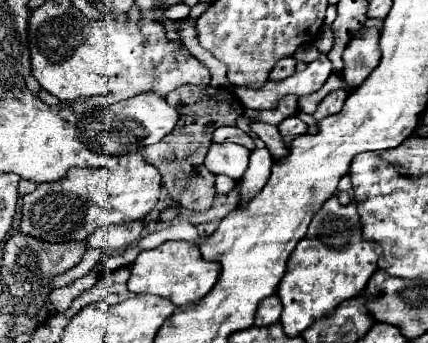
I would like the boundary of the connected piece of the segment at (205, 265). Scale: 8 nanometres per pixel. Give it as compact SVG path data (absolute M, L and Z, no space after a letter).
M168 240L154 250L144 250L138 254L128 278L128 288L134 294L154 294L170 300L176 308L190 306L202 300L220 276L220 262L204 260L198 244L184 240Z

